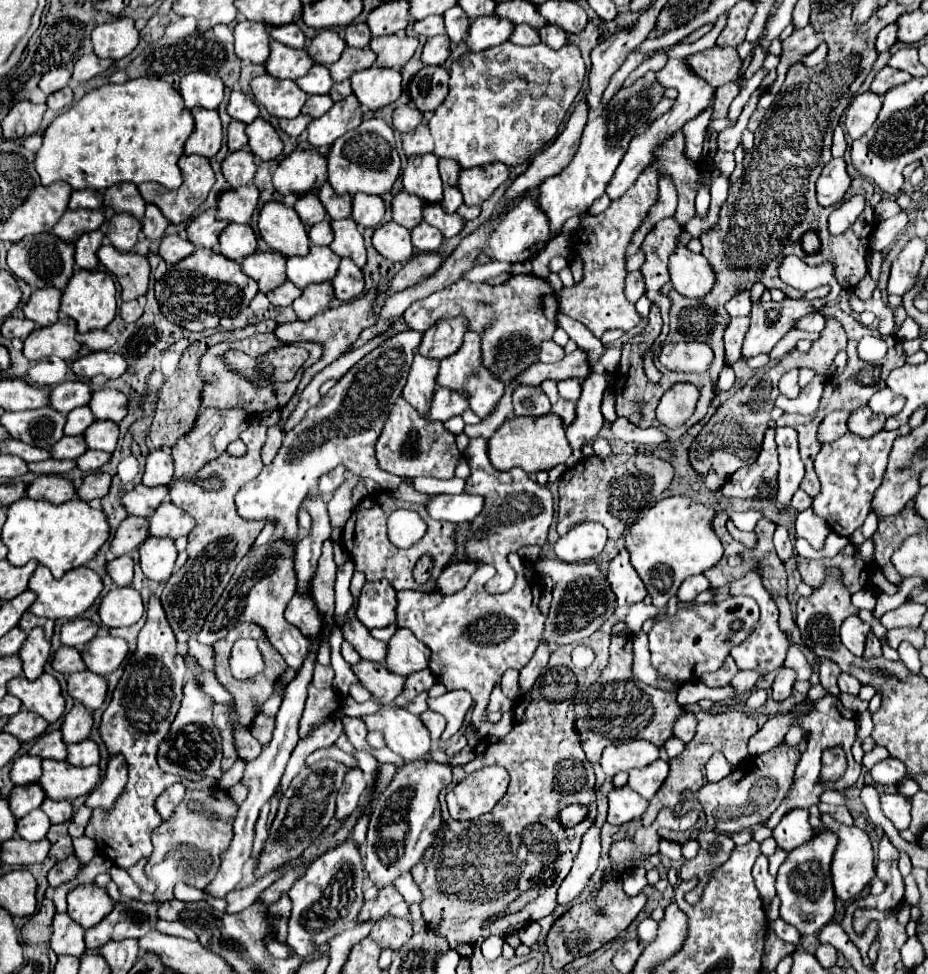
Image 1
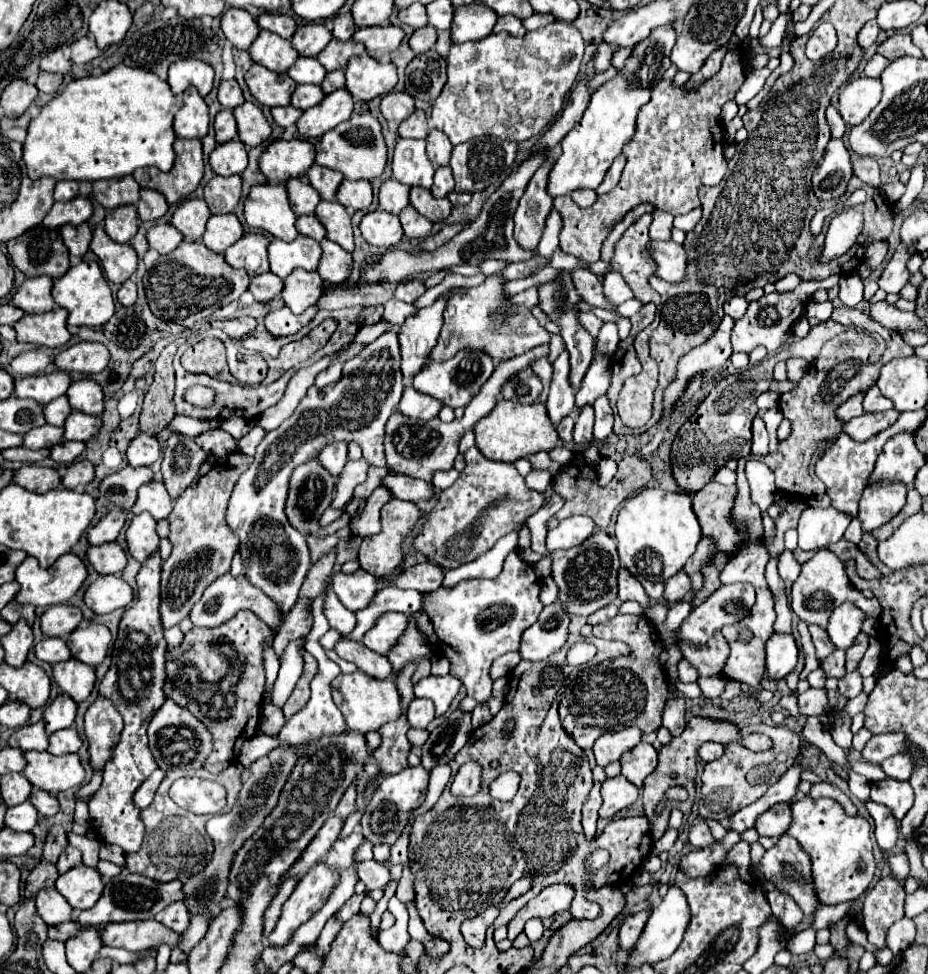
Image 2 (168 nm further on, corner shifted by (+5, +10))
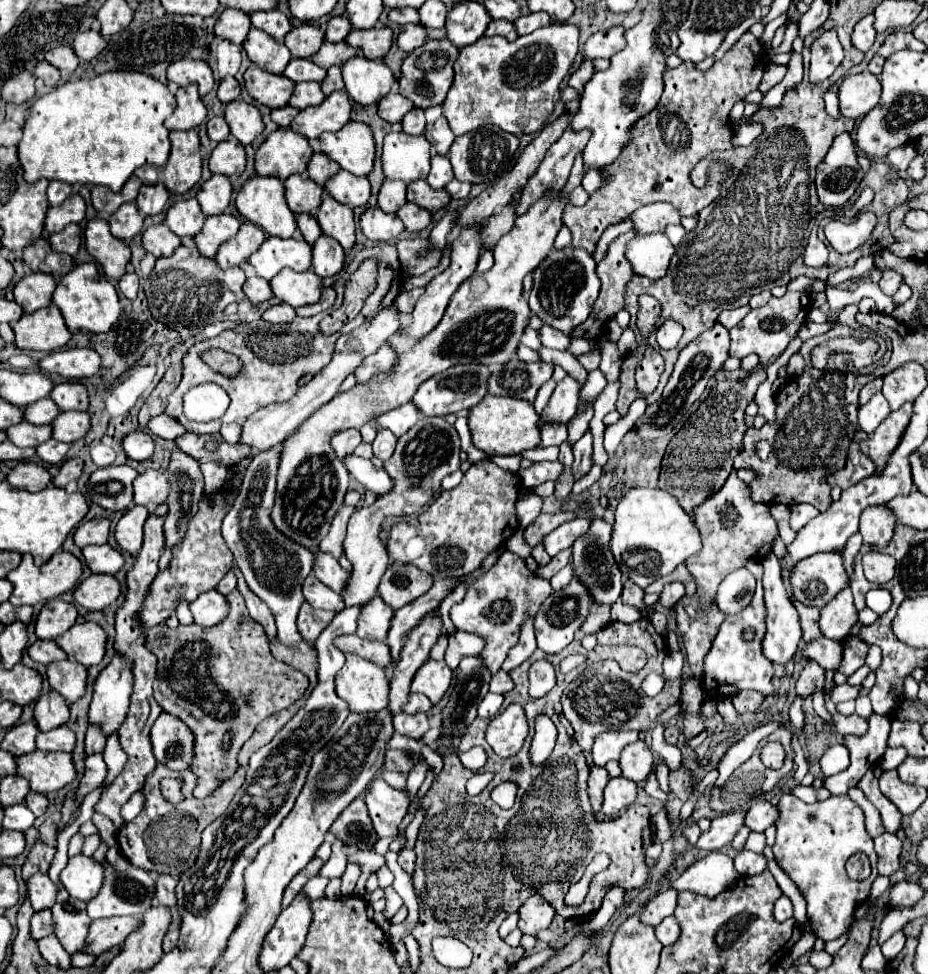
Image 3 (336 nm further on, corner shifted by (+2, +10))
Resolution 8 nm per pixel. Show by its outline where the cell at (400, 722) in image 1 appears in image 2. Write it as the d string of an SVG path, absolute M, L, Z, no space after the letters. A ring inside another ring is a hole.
M356 670L352 674L338 674L332 680L332 698L334 698L334 704L342 712L344 720L346 720L346 726L350 730L358 730L358 732L378 730L382 724L386 724L390 720L396 720L402 712L400 694L398 694L396 684L392 682L392 678L378 680L378 678L362 674L360 670Z

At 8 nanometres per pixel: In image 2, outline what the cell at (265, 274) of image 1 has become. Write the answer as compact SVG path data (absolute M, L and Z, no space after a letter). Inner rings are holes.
M244 234L236 244L224 252L224 260L232 268L242 268L250 276L258 276L270 270L268 266L268 244L266 234Z

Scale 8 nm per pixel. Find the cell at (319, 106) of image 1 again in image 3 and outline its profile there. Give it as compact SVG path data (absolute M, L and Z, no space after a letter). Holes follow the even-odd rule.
M299 82L295 86L295 92L293 92L289 104L303 110L303 108L315 106L315 104L319 104L323 100L325 100L325 94L323 94L323 90L321 90L321 86L317 82Z

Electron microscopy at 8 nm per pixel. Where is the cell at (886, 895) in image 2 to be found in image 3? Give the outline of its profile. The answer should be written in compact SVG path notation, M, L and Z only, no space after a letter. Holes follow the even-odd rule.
M881 834L875 838L875 852L879 856L879 872L893 874L899 870L901 840L895 834Z

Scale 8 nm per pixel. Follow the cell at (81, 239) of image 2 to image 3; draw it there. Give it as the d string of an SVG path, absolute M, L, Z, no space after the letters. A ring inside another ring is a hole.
M69 224L65 230L49 234L49 242L53 244L55 252L65 252L69 256L75 256L81 244L81 228L77 224Z

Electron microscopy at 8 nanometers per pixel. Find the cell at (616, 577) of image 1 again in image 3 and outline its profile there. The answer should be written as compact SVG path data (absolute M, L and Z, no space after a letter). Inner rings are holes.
M625 580L621 600L623 600L625 604L635 606L635 608L637 608L637 610L641 610L641 612L647 612L647 610L649 610L649 606L643 602L643 598L645 598L645 592L643 592L637 584L633 584L633 580Z

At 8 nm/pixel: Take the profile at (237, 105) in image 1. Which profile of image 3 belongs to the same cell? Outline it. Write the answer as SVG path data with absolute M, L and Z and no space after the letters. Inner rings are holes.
M227 76L221 80L219 84L219 90L217 90L217 98L223 102L223 104L229 104L233 100L237 100L241 94L241 86L239 82L233 78L233 76Z

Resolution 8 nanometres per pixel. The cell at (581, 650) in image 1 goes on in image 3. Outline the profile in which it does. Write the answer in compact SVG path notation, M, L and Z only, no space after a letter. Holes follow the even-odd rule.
M571 654L571 656L567 656L567 658L561 662L561 672L567 674L567 672L575 670L579 664L583 664L585 660L587 660L587 658L585 658L583 654Z

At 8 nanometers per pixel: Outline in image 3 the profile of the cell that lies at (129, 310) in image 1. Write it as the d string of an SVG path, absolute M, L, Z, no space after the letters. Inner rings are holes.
M135 272L125 274L125 278L119 280L119 290L121 290L129 300L135 300L137 290L139 290L139 278L137 278L137 274L135 274Z

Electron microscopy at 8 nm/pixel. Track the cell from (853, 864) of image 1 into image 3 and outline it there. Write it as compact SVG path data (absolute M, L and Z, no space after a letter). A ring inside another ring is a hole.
M783 794L779 806L779 820L777 820L777 840L773 846L773 854L779 860L779 866L789 874L789 878L797 884L797 888L803 892L805 900L807 900L807 914L811 918L811 922L815 924L815 936L827 940L833 940L841 934L845 934L849 930L849 920L853 910L867 900L871 884L877 876L877 854L873 852L873 838L867 834L865 830L865 822L863 822L863 812L861 808L847 796L829 796L825 802L817 802L817 804L805 804L803 800L799 800L795 794ZM855 852L865 852L871 858L871 866L873 872L867 880L863 882L855 882L847 876L845 872L845 862L849 860L849 856L853 856Z

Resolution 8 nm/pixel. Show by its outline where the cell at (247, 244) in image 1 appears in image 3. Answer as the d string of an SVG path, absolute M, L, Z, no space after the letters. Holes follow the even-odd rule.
M231 214L207 216L203 230L195 236L199 252L207 258L215 258L219 246L225 244L227 240L231 240L237 234L239 226L241 226L241 222Z

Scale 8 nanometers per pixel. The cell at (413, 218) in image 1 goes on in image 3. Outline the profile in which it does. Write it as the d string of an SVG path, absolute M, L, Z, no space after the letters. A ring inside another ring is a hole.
M385 180L383 186L381 186L381 190L379 190L377 204L379 204L379 208L381 208L383 212L395 214L395 212L407 202L405 194L407 194L407 186L405 186L403 182L399 182L399 180L397 180L397 182Z

